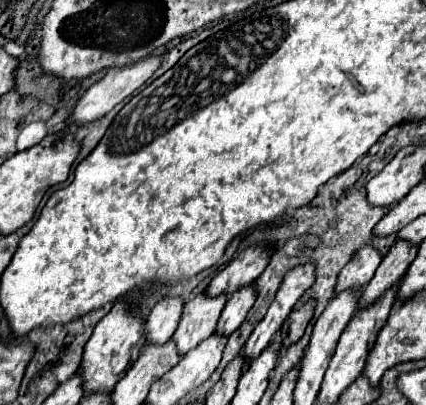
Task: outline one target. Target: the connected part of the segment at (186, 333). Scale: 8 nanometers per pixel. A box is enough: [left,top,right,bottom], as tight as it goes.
[173,291,227,355]

